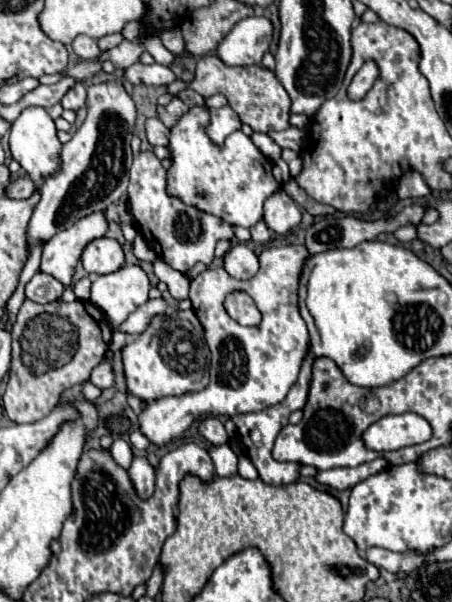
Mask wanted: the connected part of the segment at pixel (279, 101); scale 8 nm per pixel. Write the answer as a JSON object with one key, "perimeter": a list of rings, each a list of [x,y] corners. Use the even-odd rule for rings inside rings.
{"perimeter":[[[204,55],[196,63],[196,73],[190,83],[186,81],[174,81],[166,85],[166,93],[178,95],[184,87],[190,87],[198,91],[204,99],[212,97],[214,93],[224,93],[228,99],[228,105],[238,113],[240,121],[250,125],[254,131],[266,133],[266,131],[284,131],[288,129],[288,117],[290,117],[290,99],[286,89],[280,85],[276,75],[268,69],[262,69],[260,65],[248,65],[248,67],[224,67],[216,55]]]}

